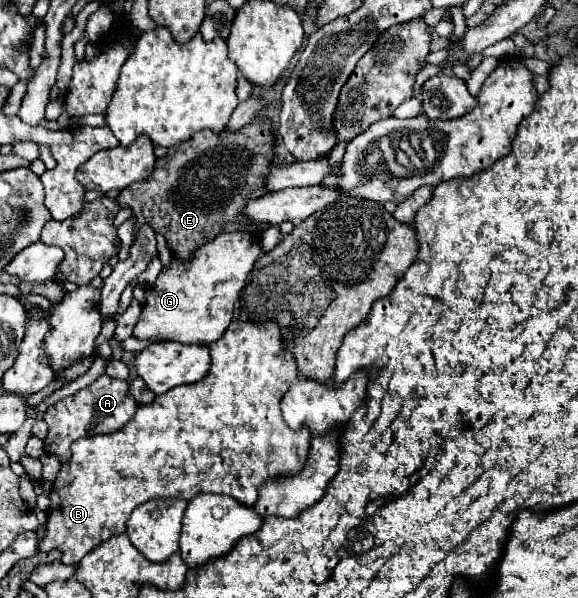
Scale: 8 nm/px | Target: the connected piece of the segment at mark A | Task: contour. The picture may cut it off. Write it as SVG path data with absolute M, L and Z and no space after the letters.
M100 375L92 385L76 391L70 397L48 407L44 413L46 421L46 437L44 437L44 451L50 455L58 455L60 463L64 465L70 459L70 445L82 437L92 437L100 433L114 433L122 427L130 417L134 417L138 405L134 397L128 393L128 383L120 379L110 379L108 375Z

